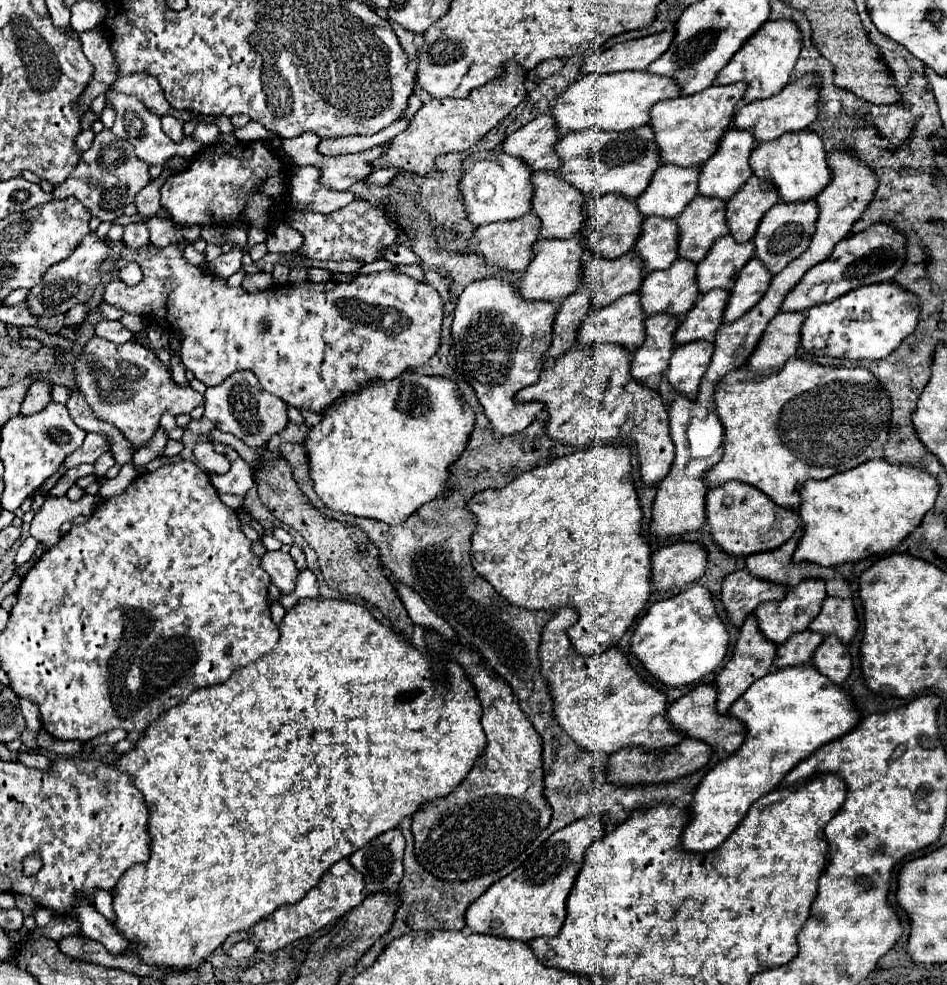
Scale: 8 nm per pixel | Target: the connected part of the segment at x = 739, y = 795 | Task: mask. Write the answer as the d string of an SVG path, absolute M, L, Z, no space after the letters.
M810 663L798 665L798 667L786 667L786 669L768 673L766 677L758 679L730 707L728 713L732 717L736 717L740 723L744 723L746 741L742 743L742 747L736 753L732 753L730 757L720 761L714 769L710 769L710 773L706 773L704 779L700 781L700 785L694 789L692 801L690 801L690 823L684 827L682 837L680 837L682 839L680 845L686 853L708 853L708 851L716 849L738 827L738 823L744 819L748 807L756 799L760 799L762 795L776 789L776 785L784 779L784 775L792 767L796 767L802 759L812 755L824 743L830 743L832 739L838 739L844 733L852 731L860 719L850 697L846 697L846 693L842 689L838 689L828 677L818 673Z

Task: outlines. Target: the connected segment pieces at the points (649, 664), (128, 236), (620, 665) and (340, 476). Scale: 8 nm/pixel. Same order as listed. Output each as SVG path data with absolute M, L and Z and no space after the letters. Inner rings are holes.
M692 585L676 597L654 603L640 619L632 639L630 651L642 667L668 687L680 689L700 683L704 675L712 673L724 659L728 649L728 631L720 621L712 595L706 587Z
M130 223L124 227L124 235L122 235L122 241L132 247L132 249L138 249L142 245L148 245L150 239L148 239L148 229L144 223Z
M572 607L560 609L546 623L540 643L542 675L552 697L552 715L566 735L592 755L610 755L628 747L660 751L680 743L684 735L666 721L664 693L646 685L616 647L588 659L572 651L566 629L576 619L578 615Z
M406 371L404 375L398 375L396 379L392 379L388 383L368 383L368 387L360 387L360 391L356 391L352 395L344 395L344 399L340 399L340 403L334 403L332 407L328 407L328 411L324 411L324 415L322 415L322 421L308 429L306 439L304 439L304 449L308 453L310 479L314 483L314 491L324 501L324 505L332 511L340 511L340 513L356 515L356 517L378 519L378 521L396 525L396 523L404 521L408 515L412 515L422 503L434 499L436 495L440 495L446 489L448 465L464 451L464 447L468 443L468 435L472 431L472 425L474 425L474 411L462 399L462 393L458 391L458 385L452 379L424 377L424 375L418 375L414 371Z

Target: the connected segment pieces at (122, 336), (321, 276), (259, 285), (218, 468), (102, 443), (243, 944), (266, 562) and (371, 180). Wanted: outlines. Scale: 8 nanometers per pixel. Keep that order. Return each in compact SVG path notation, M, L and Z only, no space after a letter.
M100 321L94 325L94 335L108 339L112 343L126 343L132 339L132 333L120 321Z
M310 267L310 269L308 269L308 279L314 281L314 283L330 281L330 279L332 279L332 271L328 271L328 269L318 269L318 267Z
M254 273L254 275L248 275L244 281L242 281L242 287L246 287L246 291L264 291L264 289L270 289L274 285L274 277L272 273Z
M200 441L193 451L198 464L210 473L224 474L231 468L231 463L226 457L214 451L211 441Z
M88 433L86 435L86 441L82 443L80 449L76 449L72 455L68 455L68 459L64 459L64 465L60 465L60 471L68 471L72 469L74 465L80 465L80 463L94 463L102 453L108 451L108 443L102 435L96 435L96 433Z
M238 941L238 943L230 949L230 957L234 957L234 959L252 957L252 953L256 953L256 945L250 943L250 941Z
M268 551L260 557L262 569L272 577L272 585L276 585L284 595L288 595L294 589L298 569L294 565L294 559L284 551Z
M374 169L364 181L368 185L388 185L396 173L400 173L400 171L398 169Z

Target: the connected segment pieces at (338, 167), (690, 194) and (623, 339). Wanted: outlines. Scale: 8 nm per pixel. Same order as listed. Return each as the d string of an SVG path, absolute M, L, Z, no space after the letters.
M380 147L360 151L360 153L350 153L350 155L322 157L316 165L320 167L320 183L336 191L348 191L350 185L362 181L372 171L370 161L374 161L378 155L382 155Z
M660 165L648 189L636 199L638 211L644 217L656 215L662 219L674 219L684 211L688 201L696 197L696 179L698 167Z
M630 293L630 295L616 299L608 307L600 309L598 313L588 315L586 321L578 329L576 347L578 349L592 349L598 343L618 343L626 351L636 351L642 341L644 341L644 313L640 309L638 293Z

